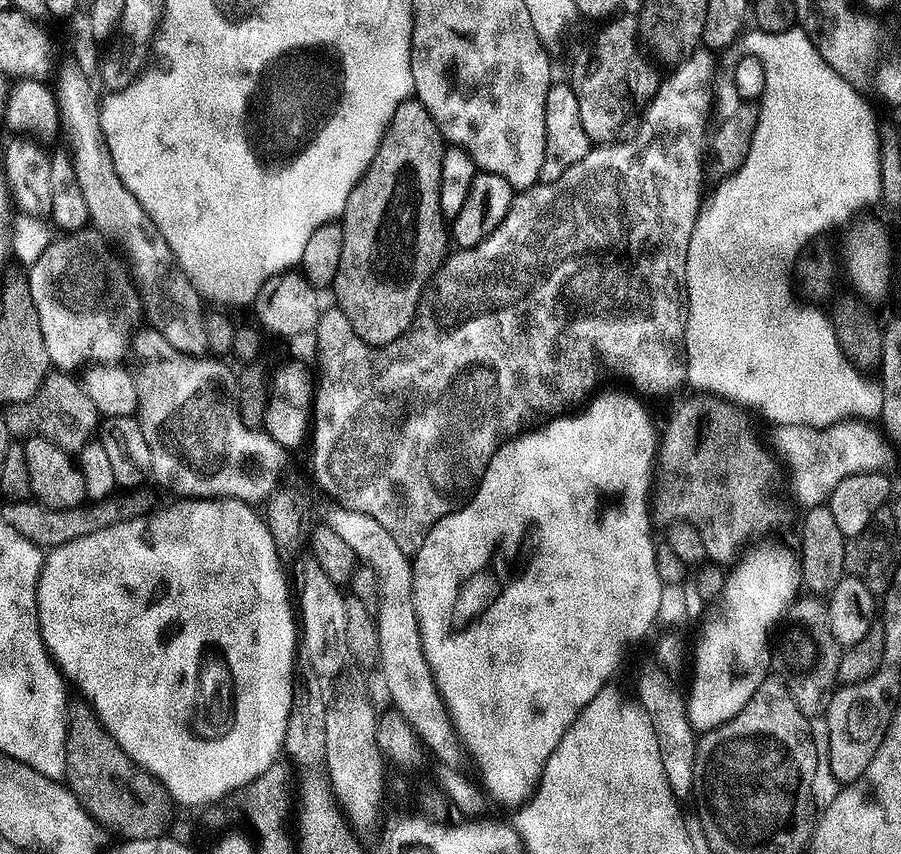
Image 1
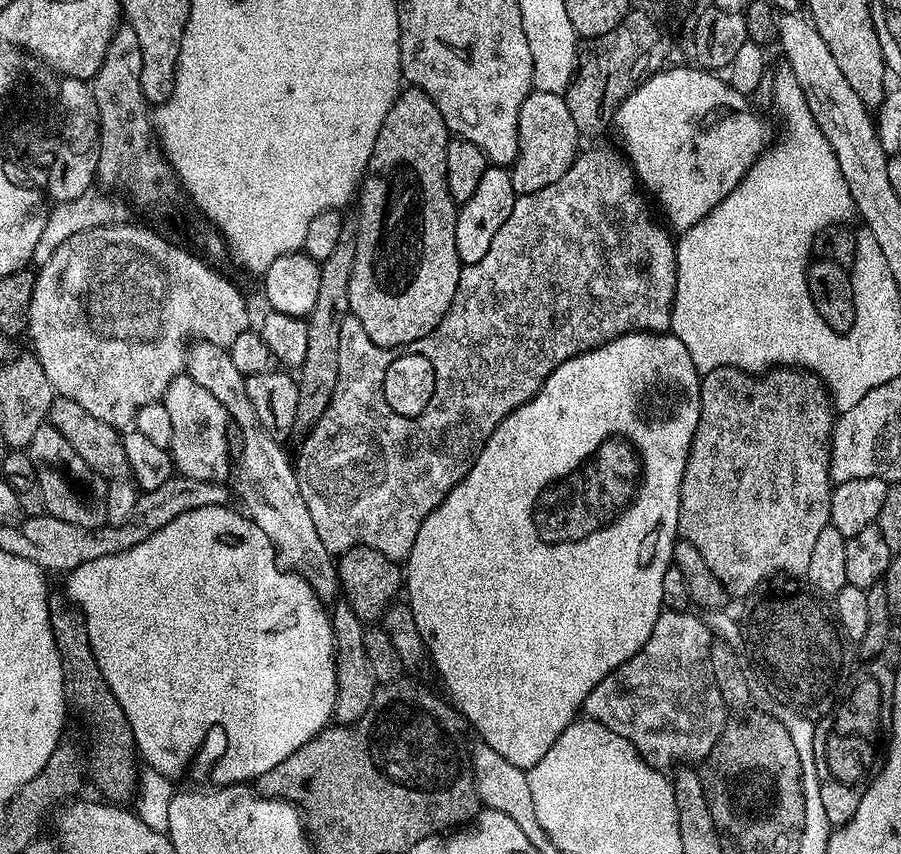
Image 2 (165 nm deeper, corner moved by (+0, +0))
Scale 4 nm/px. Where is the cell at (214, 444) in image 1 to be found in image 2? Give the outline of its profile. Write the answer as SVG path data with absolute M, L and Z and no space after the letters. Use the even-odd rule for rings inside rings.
M181 374L164 393L162 403L170 414L170 451L175 471L186 478L227 481L233 471L234 460L227 452L227 428L230 421L222 402L218 402L210 390L198 386L198 382L194 382L191 376Z

